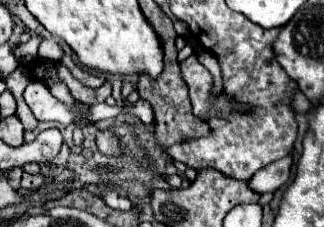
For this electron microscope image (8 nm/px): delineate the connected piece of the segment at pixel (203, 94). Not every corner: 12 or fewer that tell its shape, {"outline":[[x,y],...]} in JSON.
{"outline":[[197,55],[181,63],[193,115],[209,121],[251,111],[227,93],[213,95],[213,77]]}

